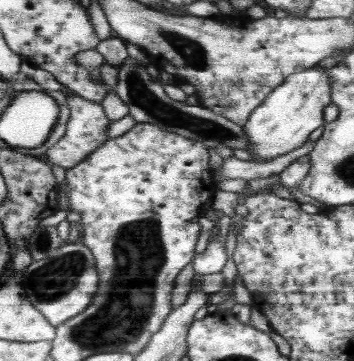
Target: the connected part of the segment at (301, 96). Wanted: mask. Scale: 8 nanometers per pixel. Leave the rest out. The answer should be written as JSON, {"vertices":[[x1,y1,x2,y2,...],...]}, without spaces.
{"vertices":[[309,67,293,73,275,87,245,122,245,135,249,139,247,150,254,153,252,162,269,161,303,145,314,130,325,125,323,110,331,103,331,77,327,69]]}

